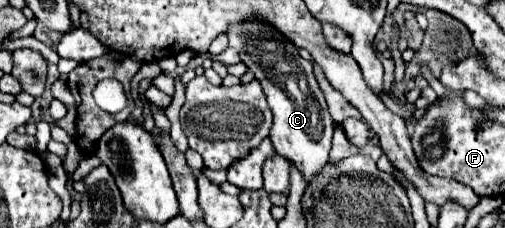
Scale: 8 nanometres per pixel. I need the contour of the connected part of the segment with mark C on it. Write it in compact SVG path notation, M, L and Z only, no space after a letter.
M251 16L231 24L227 38L229 46L241 52L241 60L253 72L255 80L261 82L261 88L267 96L267 104L273 112L269 138L275 152L293 162L309 184L311 178L317 176L319 168L327 164L333 136L333 120L327 112L327 102L315 80L311 62L301 58L297 46L263 18Z

